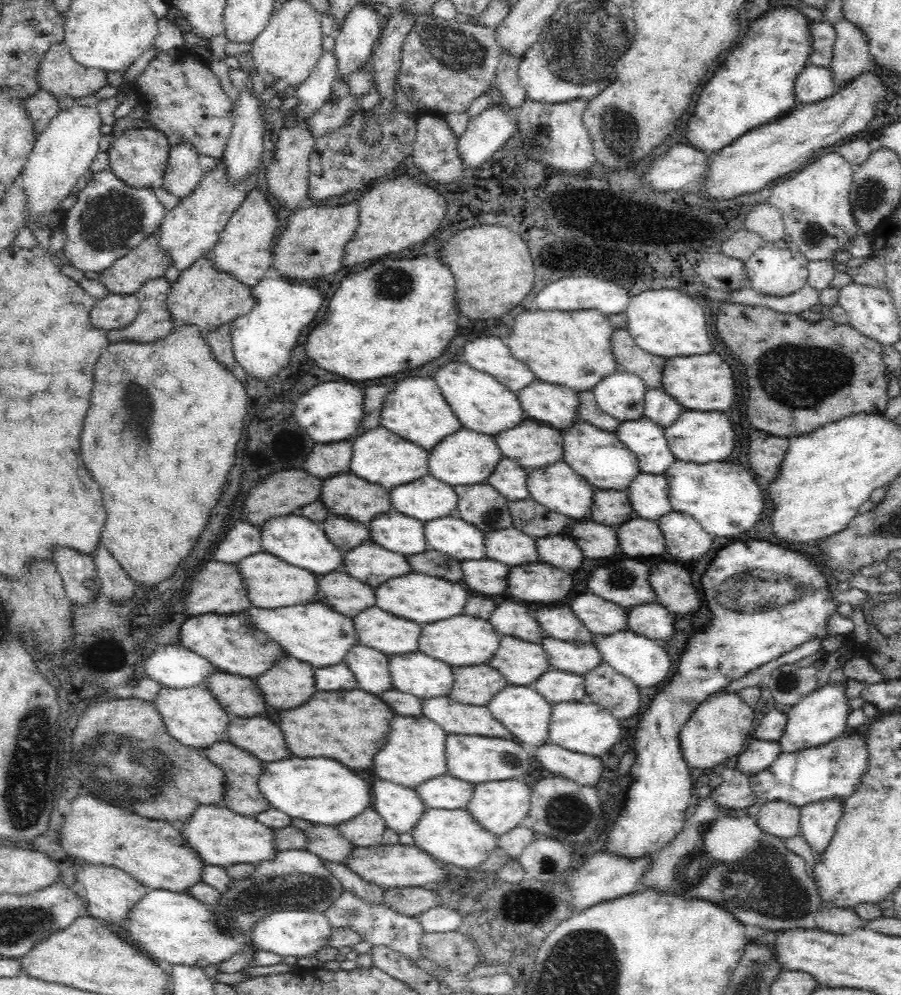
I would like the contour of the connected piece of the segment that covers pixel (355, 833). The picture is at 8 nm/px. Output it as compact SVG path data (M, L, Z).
M371 807L366 808L359 816L336 826L338 832L349 840L353 846L367 847L382 845L384 821Z

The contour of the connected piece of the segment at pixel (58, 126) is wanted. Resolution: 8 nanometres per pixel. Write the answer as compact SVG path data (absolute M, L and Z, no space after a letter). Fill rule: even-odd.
M74 103L72 108L61 110L37 136L32 152L20 174L20 180L26 195L30 214L26 220L26 228L34 232L34 228L45 228L38 218L53 214L60 209L69 198L70 189L80 177L90 169L94 157L100 152L100 132L102 118L98 109Z

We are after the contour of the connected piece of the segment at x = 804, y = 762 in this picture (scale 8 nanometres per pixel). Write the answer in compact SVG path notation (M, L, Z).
M848 730L835 740L815 748L791 754L781 753L769 768L750 777L750 789L760 805L768 802L786 802L796 809L827 800L844 806L848 798L858 791L859 785L869 772L869 740L862 734Z

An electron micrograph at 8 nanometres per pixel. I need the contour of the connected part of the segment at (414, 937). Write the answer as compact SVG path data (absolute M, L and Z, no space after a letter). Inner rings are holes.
M346 889L338 898L332 899L329 903L330 906L323 912L323 915L330 926L349 928L356 932L362 941L392 948L412 959L414 963L421 959L421 954L418 952L418 939L424 932L415 917L398 914L384 904L378 905L364 901L360 899L360 896Z

